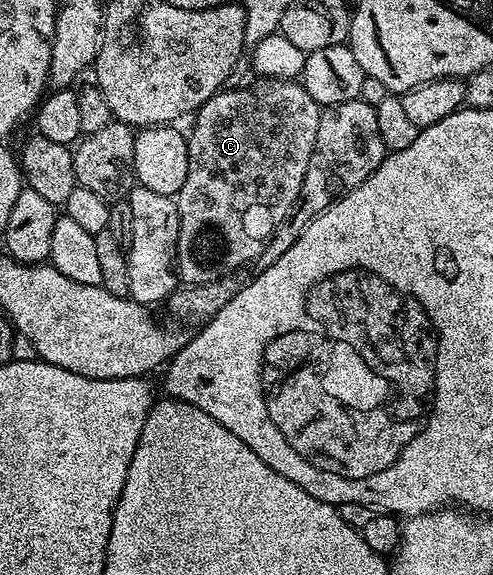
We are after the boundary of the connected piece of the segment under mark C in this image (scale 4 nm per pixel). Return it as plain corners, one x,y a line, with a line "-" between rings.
260,77
253,85
245,89
231,89
225,87
214,94
212,98
201,105
194,114
196,122
192,125
192,133
187,134
188,139
188,170
186,171
186,183
182,183
180,192
176,194
176,210
180,216
180,230
178,231
178,243
176,244
176,267
178,277
184,285
201,285
210,283
243,270
244,264
255,262
256,256
266,247
266,243
274,235
278,223
286,219
291,211
293,203
298,199
298,191
302,191
302,179
306,179
306,167
310,167
310,155
314,151
314,139
318,139
318,119
322,112
322,106
310,99
310,91
306,91
303,84
296,79
283,77

